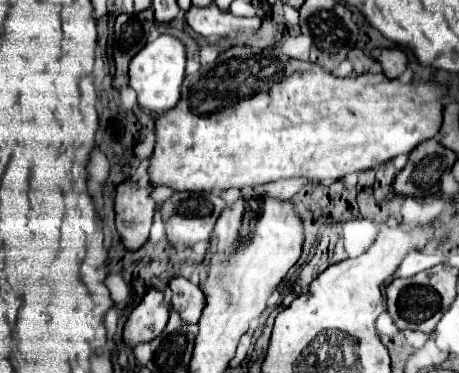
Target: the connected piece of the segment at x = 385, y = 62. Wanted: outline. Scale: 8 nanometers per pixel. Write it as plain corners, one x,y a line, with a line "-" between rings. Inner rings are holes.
379,49
375,57
389,79
399,77
407,69
407,53
403,49

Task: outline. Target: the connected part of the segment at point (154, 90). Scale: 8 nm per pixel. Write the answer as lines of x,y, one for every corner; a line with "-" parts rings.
159,35
147,43
129,63
129,87
137,93
137,103
151,113
169,111
181,97
181,83
185,77
185,47
173,35

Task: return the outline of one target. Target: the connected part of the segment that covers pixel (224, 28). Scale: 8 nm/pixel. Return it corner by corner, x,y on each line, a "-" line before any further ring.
215,3
209,7
191,7
185,13
187,25
201,37
229,37
231,33
257,31
261,27
259,17
235,17
231,13
219,11

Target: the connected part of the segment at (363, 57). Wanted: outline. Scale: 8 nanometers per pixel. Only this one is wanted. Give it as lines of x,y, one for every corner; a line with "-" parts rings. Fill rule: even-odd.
353,49
351,53
349,53
349,59
353,61
353,65
355,65
355,73
357,75
361,75
361,73
367,73
373,65
375,65
375,59
371,59
367,53
363,53
361,49

